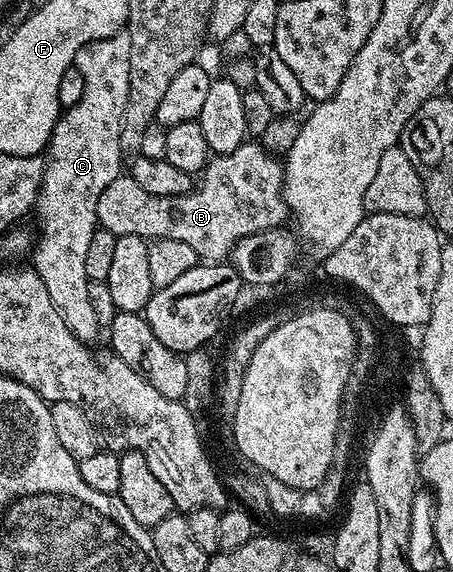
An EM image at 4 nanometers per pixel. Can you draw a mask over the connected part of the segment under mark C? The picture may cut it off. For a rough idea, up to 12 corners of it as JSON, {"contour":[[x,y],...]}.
{"contour":[[131,37],[81,47],[49,136],[32,270],[92,344],[86,254],[122,174]]}

